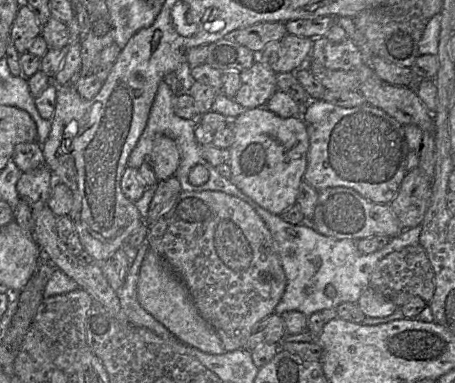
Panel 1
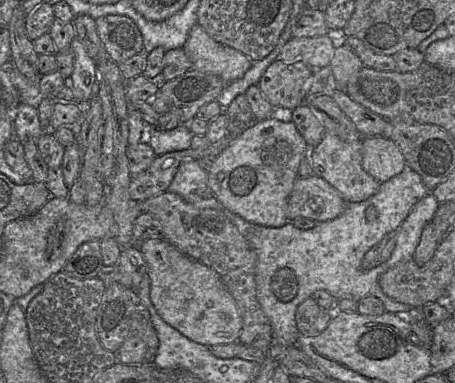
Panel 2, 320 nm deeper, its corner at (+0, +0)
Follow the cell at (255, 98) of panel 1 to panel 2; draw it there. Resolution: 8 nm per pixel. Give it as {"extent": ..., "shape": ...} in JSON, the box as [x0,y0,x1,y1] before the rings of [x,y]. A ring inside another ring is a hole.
{"extent":[257,59,313,110],"shape":[[[275,59],[257,83],[262,94],[275,109],[293,110],[305,103],[304,83],[313,68],[302,61],[285,62]]]}

